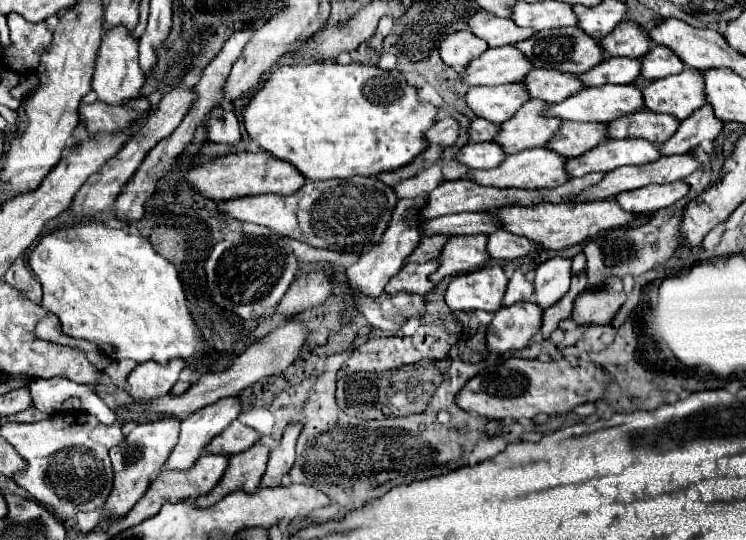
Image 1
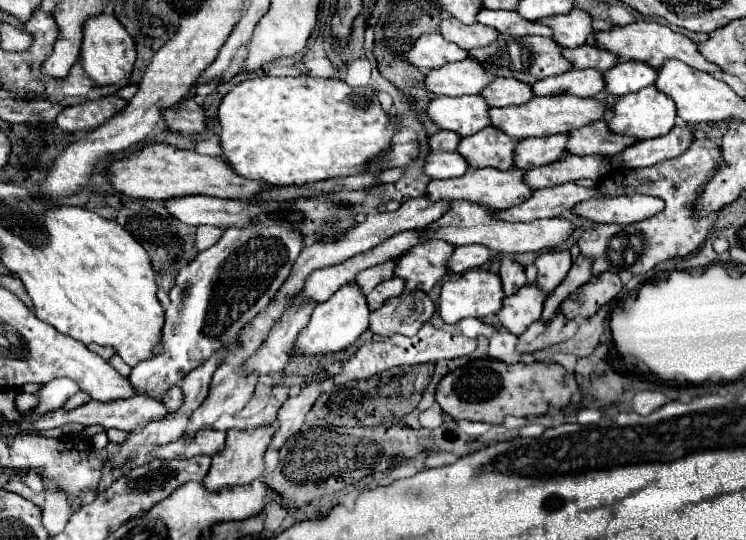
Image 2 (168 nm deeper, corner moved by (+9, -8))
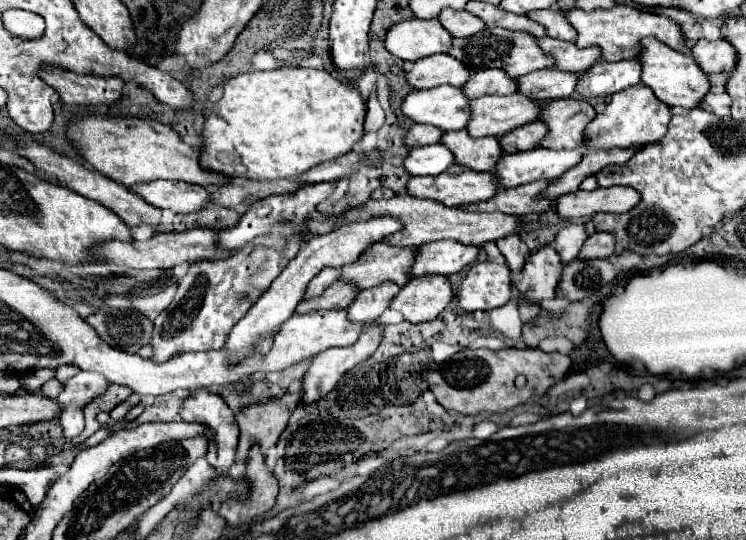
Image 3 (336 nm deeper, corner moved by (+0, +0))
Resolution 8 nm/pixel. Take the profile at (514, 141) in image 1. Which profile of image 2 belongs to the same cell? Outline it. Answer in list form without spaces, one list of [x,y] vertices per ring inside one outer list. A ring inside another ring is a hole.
[[[485,127],[469,137],[463,137],[457,145],[457,153],[461,153],[471,169],[491,167],[507,171],[513,167],[515,145],[517,141],[505,137],[505,133],[497,133],[497,129]]]

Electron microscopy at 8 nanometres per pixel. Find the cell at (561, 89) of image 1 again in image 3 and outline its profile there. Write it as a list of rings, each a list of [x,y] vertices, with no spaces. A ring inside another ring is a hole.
[[[482,69],[468,79],[462,91],[470,99],[478,99],[484,95],[510,95],[518,91],[518,83],[508,73],[502,73],[502,69]]]

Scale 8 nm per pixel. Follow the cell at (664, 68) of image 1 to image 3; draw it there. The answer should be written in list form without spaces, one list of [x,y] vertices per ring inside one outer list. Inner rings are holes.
[[[598,61],[594,67],[584,71],[576,93],[590,97],[608,97],[618,91],[624,91],[632,85],[638,85],[642,77],[640,61]]]

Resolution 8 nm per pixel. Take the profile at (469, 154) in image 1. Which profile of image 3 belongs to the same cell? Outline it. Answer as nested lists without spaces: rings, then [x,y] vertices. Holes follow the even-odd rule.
[[[442,143],[414,147],[404,161],[404,167],[410,175],[440,175],[450,165],[454,165],[454,153]]]

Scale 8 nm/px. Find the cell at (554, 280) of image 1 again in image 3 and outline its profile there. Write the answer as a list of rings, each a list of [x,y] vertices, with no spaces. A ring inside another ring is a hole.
[[[568,225],[568,227],[564,227],[556,235],[552,247],[558,251],[562,263],[568,265],[570,261],[574,261],[574,257],[578,257],[584,241],[586,241],[586,229],[584,229],[584,225]]]

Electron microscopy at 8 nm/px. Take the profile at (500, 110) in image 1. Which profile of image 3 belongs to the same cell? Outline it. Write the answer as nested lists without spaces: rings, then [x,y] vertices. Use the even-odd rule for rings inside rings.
[[[440,85],[434,89],[412,91],[402,103],[404,115],[416,123],[440,127],[442,131],[466,129],[470,121],[470,99],[462,89]]]

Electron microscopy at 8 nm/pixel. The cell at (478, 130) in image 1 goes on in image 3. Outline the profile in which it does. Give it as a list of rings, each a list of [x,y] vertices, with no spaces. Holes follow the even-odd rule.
[[[414,125],[406,135],[406,145],[410,145],[410,147],[432,145],[432,143],[438,143],[442,139],[442,135],[444,135],[444,131],[434,125]]]

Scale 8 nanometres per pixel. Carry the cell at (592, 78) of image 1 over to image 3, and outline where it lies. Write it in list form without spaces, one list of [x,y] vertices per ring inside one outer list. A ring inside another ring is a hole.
[[[540,69],[518,77],[518,91],[538,101],[566,99],[574,93],[582,73],[562,73],[560,69]]]

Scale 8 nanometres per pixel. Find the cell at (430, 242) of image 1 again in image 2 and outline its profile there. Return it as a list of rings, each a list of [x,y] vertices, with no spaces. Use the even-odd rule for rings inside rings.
[[[385,261],[385,263],[381,263],[381,265],[369,267],[369,269],[361,271],[361,273],[355,277],[355,283],[359,285],[359,289],[361,289],[363,293],[369,293],[375,285],[379,285],[381,281],[393,277],[393,267],[395,267],[395,261]]]

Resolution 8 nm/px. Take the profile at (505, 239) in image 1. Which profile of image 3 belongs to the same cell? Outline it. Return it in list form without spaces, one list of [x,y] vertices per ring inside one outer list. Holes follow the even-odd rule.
[[[432,241],[420,247],[422,249],[410,271],[412,277],[426,273],[436,273],[436,275],[458,273],[466,265],[472,265],[480,253],[480,247],[462,245],[458,241]]]

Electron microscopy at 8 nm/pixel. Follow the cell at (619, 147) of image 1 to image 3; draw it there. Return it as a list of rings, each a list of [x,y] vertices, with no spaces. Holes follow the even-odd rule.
[[[546,147],[514,155],[506,153],[498,161],[496,179],[506,189],[538,179],[558,179],[562,173],[578,165],[578,161],[582,161],[580,151],[554,151]]]

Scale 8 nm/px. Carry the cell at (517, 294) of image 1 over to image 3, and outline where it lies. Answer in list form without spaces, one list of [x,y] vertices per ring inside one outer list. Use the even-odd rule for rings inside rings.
[[[510,235],[510,237],[500,239],[496,245],[498,245],[498,249],[502,251],[502,255],[506,257],[506,263],[508,263],[508,267],[512,269],[512,273],[522,271],[526,259],[528,259],[528,255],[530,255],[526,243],[520,241],[518,235]]]

